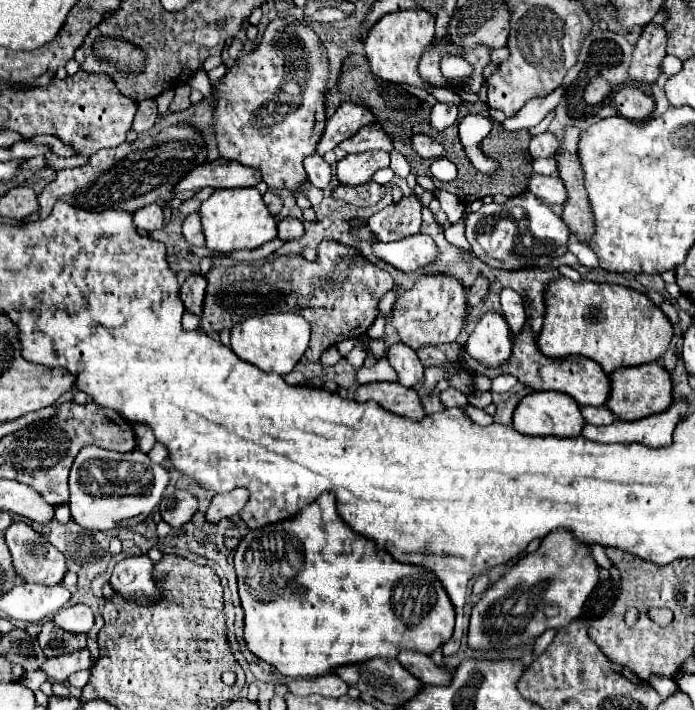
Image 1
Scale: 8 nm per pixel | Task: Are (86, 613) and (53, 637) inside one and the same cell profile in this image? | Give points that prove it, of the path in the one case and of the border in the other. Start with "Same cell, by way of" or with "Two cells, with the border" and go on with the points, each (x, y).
Two cells, with the border (52, 620), (59, 628), (62, 628), (63, 630), (68, 630), (69, 632), (74, 633), (87, 633)

